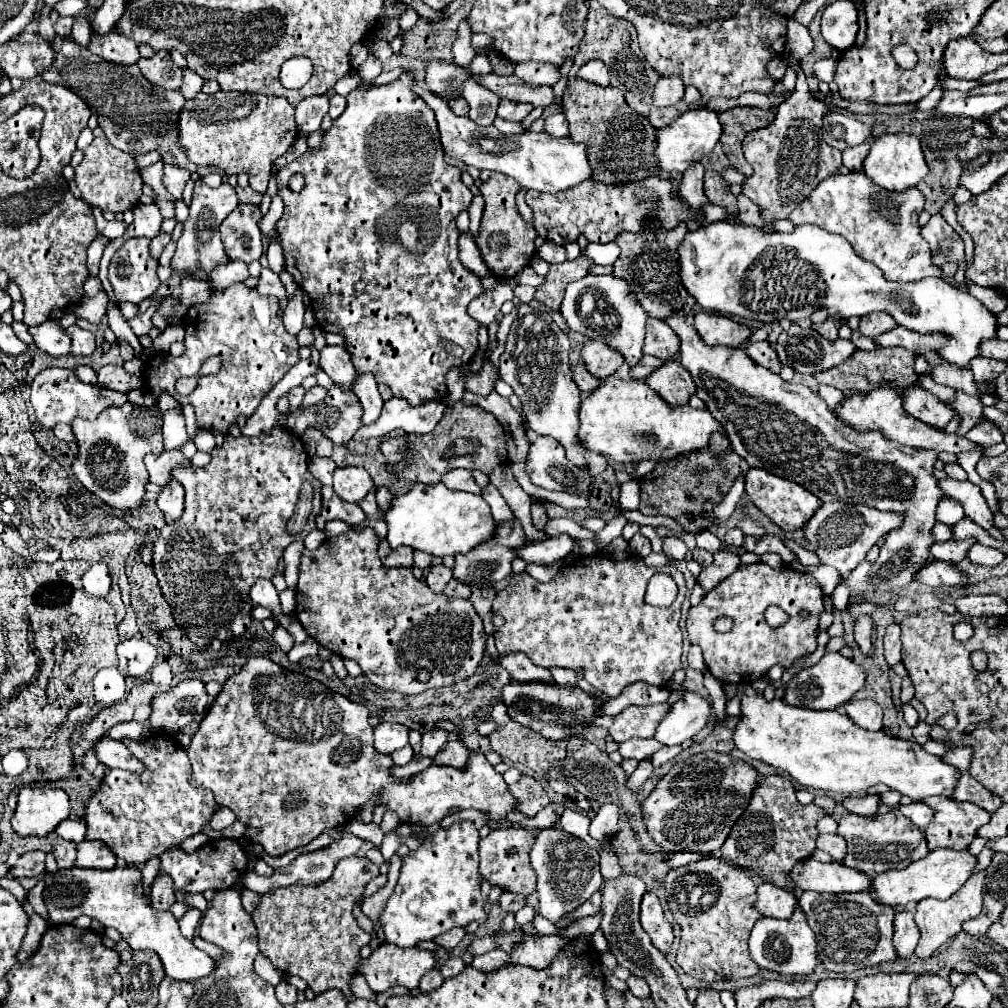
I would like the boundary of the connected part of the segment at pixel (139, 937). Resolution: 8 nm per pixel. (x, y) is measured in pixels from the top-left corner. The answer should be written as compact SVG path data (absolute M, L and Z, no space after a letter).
M136 866L112 870L58 870L48 880L44 902L54 924L70 924L74 918L86 914L106 928L116 928L132 950L154 950L160 956L166 974L174 980L194 982L208 976L214 968L214 960L180 934L172 912L158 912L150 906L150 898L142 888L142 872Z

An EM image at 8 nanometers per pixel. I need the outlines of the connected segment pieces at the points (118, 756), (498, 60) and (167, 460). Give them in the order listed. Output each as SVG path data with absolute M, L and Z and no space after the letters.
M100 738L94 748L92 748L98 756L98 760L108 766L108 768L122 768L122 770L134 770L140 772L142 770L142 762L136 760L126 746L122 746L120 740L112 740L112 738Z
M478 48L476 50L478 54L486 54L488 56L488 60L490 60L490 64L492 64L492 72L496 74L512 74L514 72L514 64L510 62L510 60L506 60L506 58L502 58L494 48Z
M170 450L170 452L162 452L158 456L154 454L146 454L144 458L148 474L150 474L150 482L156 486L166 486L170 482L170 472L176 466L190 466L190 460L180 452L180 450Z

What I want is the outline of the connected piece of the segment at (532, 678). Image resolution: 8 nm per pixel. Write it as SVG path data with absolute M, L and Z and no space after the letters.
M506 654L506 658L500 658L498 664L506 668L516 682L546 682L554 684L554 678L550 670L534 666L526 654Z

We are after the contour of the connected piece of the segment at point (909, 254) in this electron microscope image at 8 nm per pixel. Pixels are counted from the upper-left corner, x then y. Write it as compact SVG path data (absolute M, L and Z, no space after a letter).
M850 172L846 176L834 174L822 180L816 190L790 214L794 224L814 224L828 232L844 236L854 252L876 264L886 280L914 282L926 276L940 276L968 292L968 284L956 284L954 274L944 274L940 266L932 264L928 242L920 234L918 216L924 210L924 194L918 188L904 192L890 192L876 186L864 172Z

